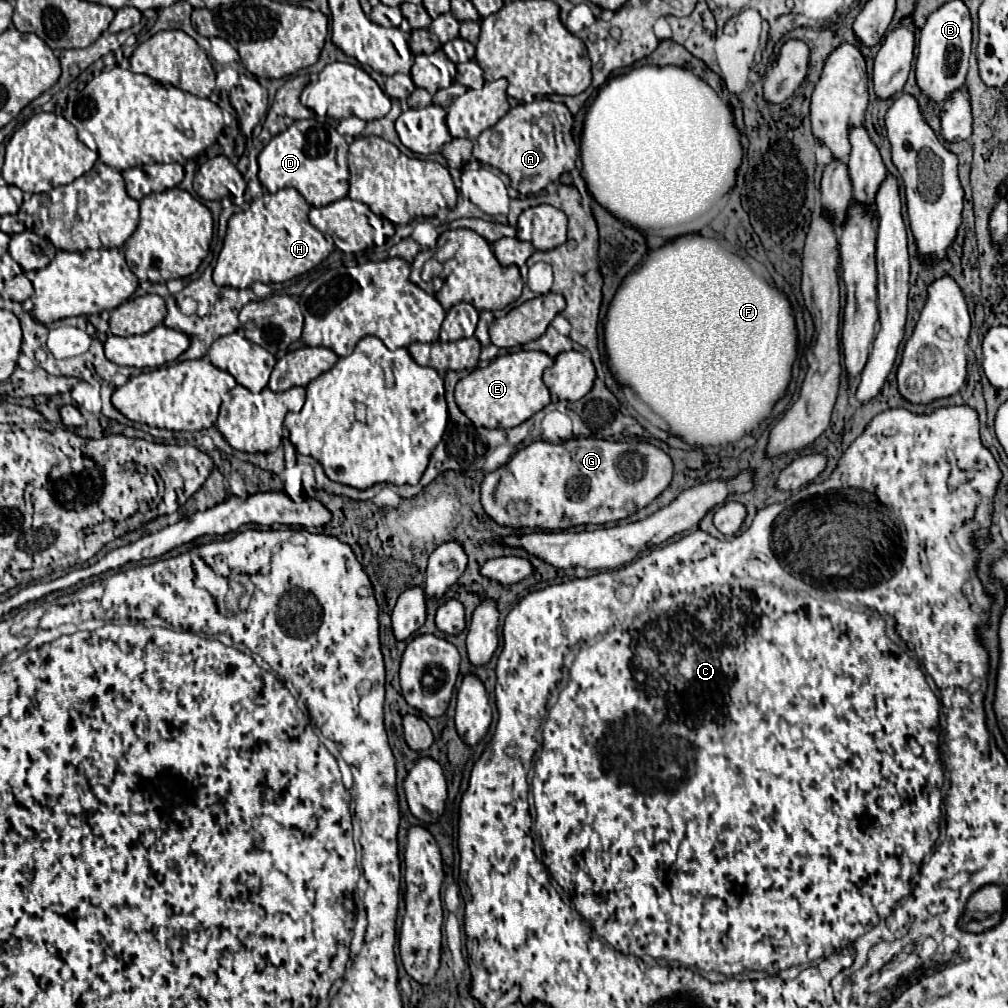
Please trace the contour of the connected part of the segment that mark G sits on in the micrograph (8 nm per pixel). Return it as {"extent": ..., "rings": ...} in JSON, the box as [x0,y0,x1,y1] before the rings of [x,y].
{"extent":[481,439,673,531],"rings":[[[567,439],[563,443],[535,441],[517,451],[503,467],[487,473],[481,481],[481,507],[501,527],[537,527],[543,531],[565,531],[577,525],[605,525],[625,519],[649,505],[667,489],[673,477],[671,457],[647,441],[605,441],[605,439]]]}

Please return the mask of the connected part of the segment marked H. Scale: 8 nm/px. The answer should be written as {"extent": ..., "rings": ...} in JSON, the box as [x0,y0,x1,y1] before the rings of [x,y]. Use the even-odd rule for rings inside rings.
{"extent":[213,187,335,289],"rings":[[[287,187],[287,189],[281,189],[273,195],[268,192],[263,193],[263,197],[250,203],[247,211],[233,215],[229,219],[223,249],[221,249],[217,265],[213,269],[215,285],[233,287],[233,289],[247,289],[257,281],[261,281],[261,283],[285,283],[285,281],[291,281],[307,273],[307,271],[311,271],[315,265],[319,265],[325,257],[328,257],[335,250],[335,245],[333,239],[326,239],[319,229],[315,229],[309,223],[309,217],[307,217],[309,209],[311,209],[309,203],[297,191],[293,187]]]}

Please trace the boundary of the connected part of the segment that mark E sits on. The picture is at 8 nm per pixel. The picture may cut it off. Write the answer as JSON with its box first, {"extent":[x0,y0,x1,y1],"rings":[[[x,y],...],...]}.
{"extent":[455,351,553,427],"rings":[[[515,351],[501,355],[487,367],[477,367],[467,377],[463,377],[455,387],[455,401],[475,427],[517,427],[551,403],[549,389],[541,379],[543,371],[551,365],[553,359],[549,359],[549,355],[541,355],[541,351]]]}

